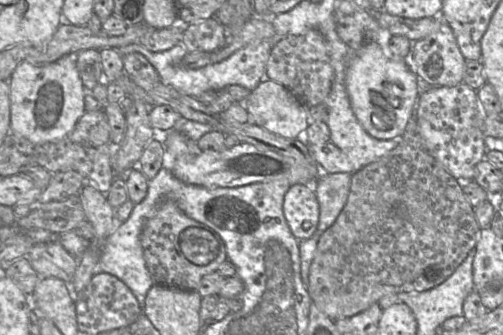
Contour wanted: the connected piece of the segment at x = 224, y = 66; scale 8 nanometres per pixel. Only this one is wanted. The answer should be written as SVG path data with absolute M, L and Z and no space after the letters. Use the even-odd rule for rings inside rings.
M265 39L237 50L218 63L209 64L198 69L187 69L181 65L184 56L188 53L182 42L162 52L149 51L139 43L122 46L116 50L121 55L134 52L142 54L156 69L163 84L169 85L183 94L197 97L206 91L221 90L230 85L240 85L250 91L254 90L266 74L266 63L271 48L271 40Z

